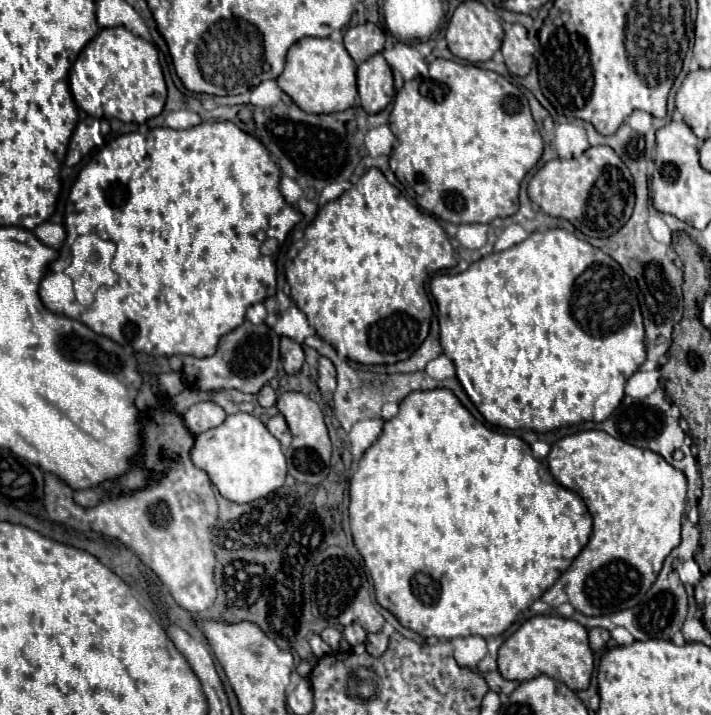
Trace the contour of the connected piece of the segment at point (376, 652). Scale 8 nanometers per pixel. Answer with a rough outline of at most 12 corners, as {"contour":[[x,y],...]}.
{"contour":[[368,634],[366,652],[374,658],[388,648],[388,636]]}

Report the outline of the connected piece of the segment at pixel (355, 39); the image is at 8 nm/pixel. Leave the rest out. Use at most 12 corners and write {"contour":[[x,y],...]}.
{"contour":[[376,24],[352,26],[344,46],[356,64],[384,50]]}

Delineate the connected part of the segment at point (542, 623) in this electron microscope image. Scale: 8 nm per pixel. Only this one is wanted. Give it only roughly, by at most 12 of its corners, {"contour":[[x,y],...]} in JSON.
{"contour":[[534,616],[500,648],[506,680],[590,686],[588,630]]}

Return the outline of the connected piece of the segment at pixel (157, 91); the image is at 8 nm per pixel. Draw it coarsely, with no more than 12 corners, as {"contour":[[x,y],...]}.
{"contour":[[104,28],[70,70],[94,118],[142,124],[166,102],[158,50]]}

